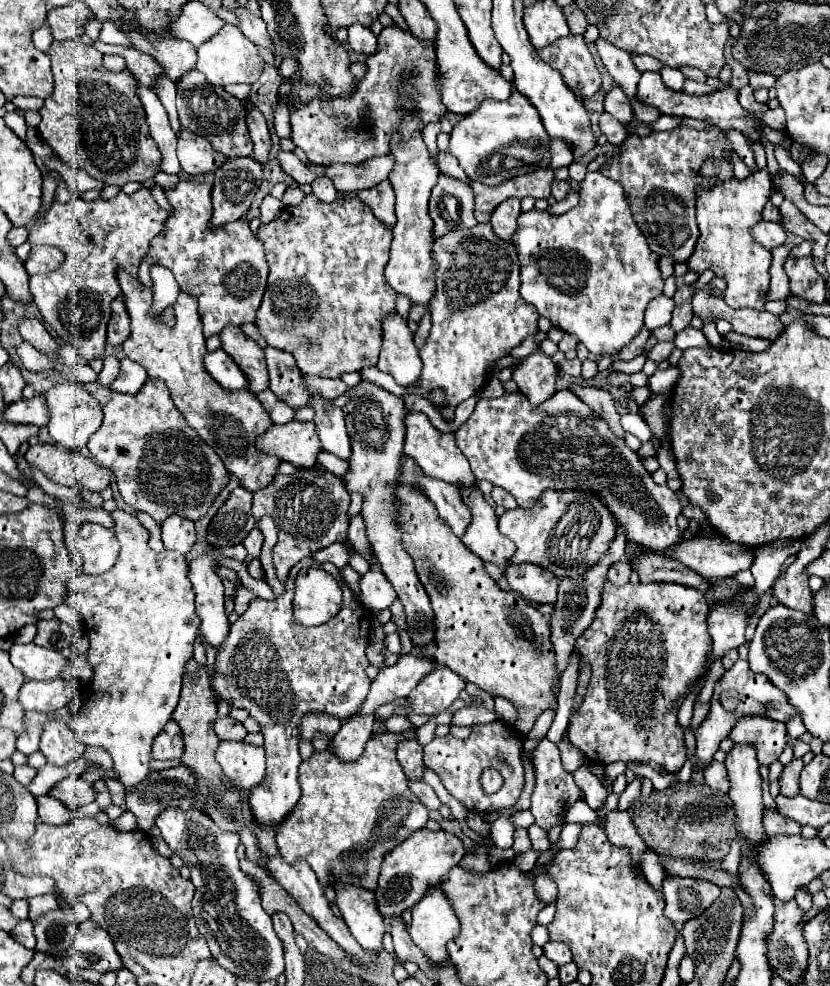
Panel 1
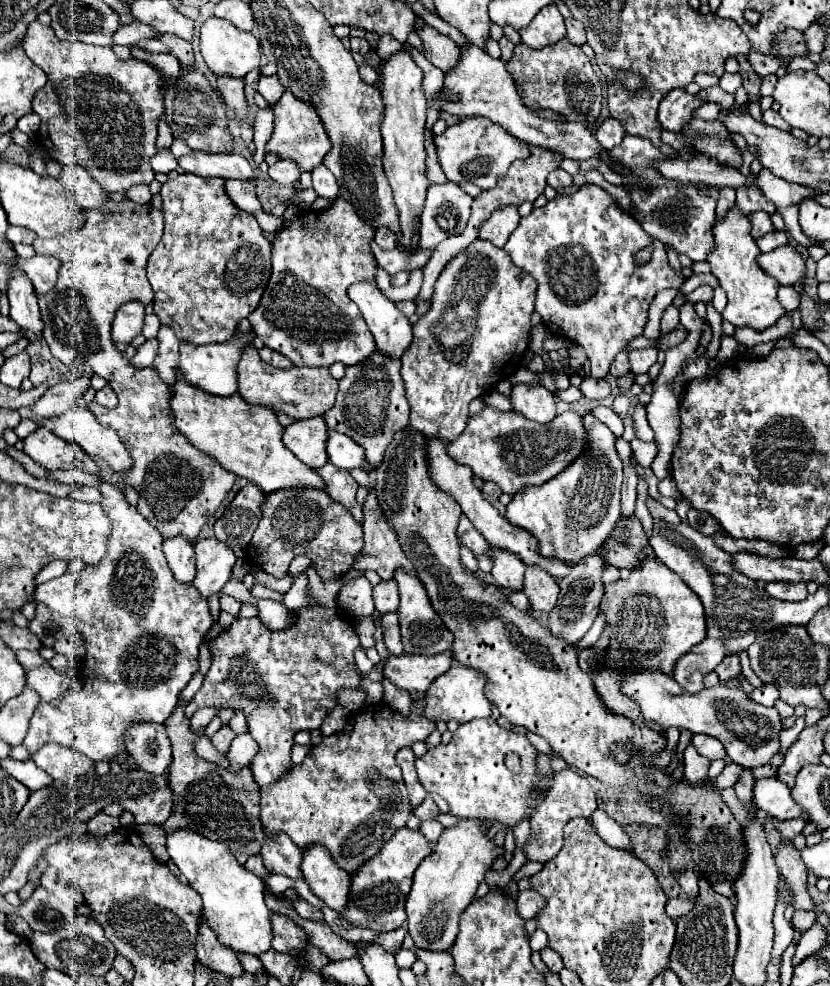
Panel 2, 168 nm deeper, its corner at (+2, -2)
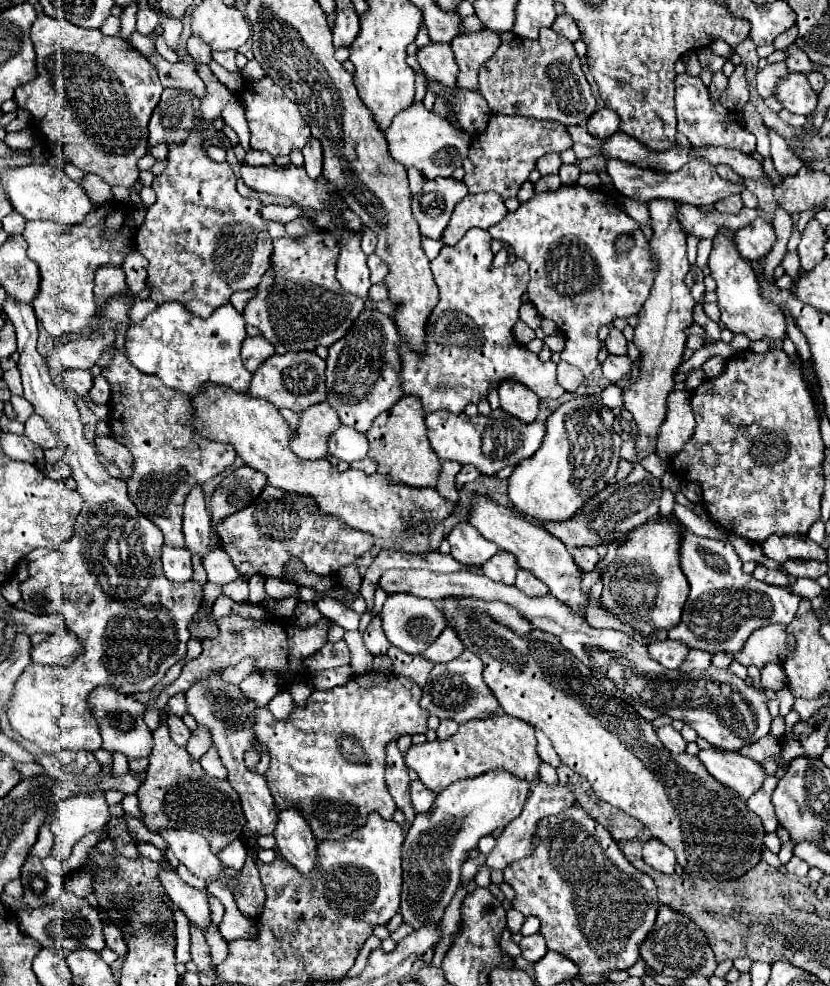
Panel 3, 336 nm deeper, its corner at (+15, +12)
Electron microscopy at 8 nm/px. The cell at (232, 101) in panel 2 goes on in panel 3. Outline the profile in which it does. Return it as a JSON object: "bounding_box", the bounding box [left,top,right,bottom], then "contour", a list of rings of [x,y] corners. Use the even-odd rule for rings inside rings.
{"bounding_box":[187,36,213,64],"contour":[[[193,36],[187,40],[187,52],[201,64],[209,64],[213,60],[209,46],[205,46],[205,42],[201,42],[199,38],[193,38]]]}

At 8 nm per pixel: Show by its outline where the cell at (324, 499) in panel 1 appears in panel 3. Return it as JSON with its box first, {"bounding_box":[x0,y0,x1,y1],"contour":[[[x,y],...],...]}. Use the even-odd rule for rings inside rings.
{"bounding_box":[217,486,375,578],"contour":[[[265,486],[263,492],[257,496],[257,500],[251,506],[247,506],[245,510],[225,518],[225,522],[221,522],[217,532],[219,532],[219,538],[221,538],[223,550],[229,554],[229,558],[233,560],[239,574],[245,574],[245,576],[261,574],[261,576],[273,576],[273,578],[281,576],[283,564],[291,556],[297,556],[307,566],[307,570],[321,574],[321,576],[331,576],[337,570],[341,570],[343,566],[353,564],[363,552],[371,550],[371,546],[375,542],[375,538],[369,536],[367,532],[353,530],[351,526],[345,526],[345,522],[341,522],[339,518],[323,514],[319,510],[317,502],[313,500],[313,496],[293,494],[289,490],[281,490],[281,488],[275,488],[275,486]]]}

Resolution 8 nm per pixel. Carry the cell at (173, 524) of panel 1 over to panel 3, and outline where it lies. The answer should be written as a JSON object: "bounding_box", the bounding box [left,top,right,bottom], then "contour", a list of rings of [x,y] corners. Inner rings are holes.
{"bounding_box":[163,546,191,582],"contour":[[[163,546],[163,574],[173,582],[187,582],[191,580],[191,554],[185,548],[171,548]]]}

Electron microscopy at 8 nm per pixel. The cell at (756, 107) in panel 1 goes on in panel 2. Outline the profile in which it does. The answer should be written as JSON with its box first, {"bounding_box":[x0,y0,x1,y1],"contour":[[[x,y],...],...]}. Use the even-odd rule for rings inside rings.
{"bounding_box":[762,110,790,132],"contour":[[[766,110],[764,116],[762,116],[762,120],[764,120],[766,124],[774,126],[774,128],[780,128],[782,132],[790,132],[790,124],[786,124],[786,122],[782,120],[782,116],[780,116],[778,112],[774,112],[774,110]]]}

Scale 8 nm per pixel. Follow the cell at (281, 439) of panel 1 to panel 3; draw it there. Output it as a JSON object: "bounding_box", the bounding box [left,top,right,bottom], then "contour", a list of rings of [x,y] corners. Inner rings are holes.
{"bounding_box":[289,402,337,460],"contour":[[[321,402],[309,406],[299,414],[299,426],[293,430],[289,448],[293,454],[305,460],[319,460],[327,456],[325,438],[337,428],[337,414],[329,410],[329,404]]]}

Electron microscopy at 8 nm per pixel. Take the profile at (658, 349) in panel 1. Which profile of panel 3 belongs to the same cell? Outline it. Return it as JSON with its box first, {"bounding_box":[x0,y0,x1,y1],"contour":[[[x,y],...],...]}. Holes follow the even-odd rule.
{"bounding_box":[605,328,627,354],"contour":[[[613,328],[605,340],[605,348],[609,350],[609,354],[627,354],[627,340],[623,332]]]}

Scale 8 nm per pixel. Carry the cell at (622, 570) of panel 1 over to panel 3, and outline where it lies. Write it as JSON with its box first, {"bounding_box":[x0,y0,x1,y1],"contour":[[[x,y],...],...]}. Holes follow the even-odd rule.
{"bounding_box":[573,548,599,572],"contour":[[[575,548],[573,550],[573,558],[577,562],[577,566],[583,572],[591,572],[595,568],[595,564],[599,562],[599,554],[595,548]]]}

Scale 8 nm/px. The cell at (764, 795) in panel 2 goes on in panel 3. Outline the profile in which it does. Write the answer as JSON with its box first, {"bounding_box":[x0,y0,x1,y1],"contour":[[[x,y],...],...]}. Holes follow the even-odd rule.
{"bounding_box":[699,748,767,800],"contour":[[[713,748],[701,750],[699,760],[707,772],[717,778],[717,782],[737,792],[741,800],[753,796],[763,786],[763,780],[767,776],[761,762],[731,752],[715,752]]]}

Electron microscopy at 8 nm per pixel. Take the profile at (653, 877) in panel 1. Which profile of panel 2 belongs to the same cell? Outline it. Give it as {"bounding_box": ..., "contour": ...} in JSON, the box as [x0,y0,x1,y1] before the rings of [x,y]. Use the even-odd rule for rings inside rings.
{"bounding_box":[592,810,630,850],"contour":[[[596,810],[592,814],[592,826],[596,828],[596,832],[602,836],[602,840],[606,840],[606,844],[610,846],[616,846],[616,848],[624,848],[624,850],[630,850],[630,840],[626,838],[624,830],[620,828],[620,824],[616,824],[614,820],[606,818],[604,816],[606,812],[602,810]]]}

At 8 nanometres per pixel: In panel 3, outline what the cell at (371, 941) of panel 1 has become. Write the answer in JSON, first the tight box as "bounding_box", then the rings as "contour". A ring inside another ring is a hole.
{"bounding_box":[275,810,319,874],"contour":[[[295,810],[279,812],[275,834],[277,848],[291,866],[295,866],[301,874],[309,874],[315,870],[319,842],[301,814],[297,814]]]}

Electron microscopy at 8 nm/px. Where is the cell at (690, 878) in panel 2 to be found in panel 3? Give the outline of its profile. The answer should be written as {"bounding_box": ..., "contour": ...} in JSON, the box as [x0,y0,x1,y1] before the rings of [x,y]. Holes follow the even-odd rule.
{"bounding_box":[643,838,677,874],"contour":[[[651,838],[649,842],[645,842],[643,858],[651,868],[655,868],[659,872],[665,872],[665,874],[673,874],[675,872],[677,858],[675,858],[673,850],[669,846],[665,846],[663,842],[659,842],[657,838]]]}

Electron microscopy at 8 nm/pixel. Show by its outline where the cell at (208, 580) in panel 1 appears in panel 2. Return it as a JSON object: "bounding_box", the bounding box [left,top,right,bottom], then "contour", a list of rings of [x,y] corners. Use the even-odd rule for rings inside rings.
{"bounding_box":[194,538,236,596],"contour":[[[202,538],[194,544],[196,550],[196,568],[198,574],[194,578],[194,586],[202,592],[202,596],[210,596],[222,590],[222,586],[232,576],[232,566],[236,562],[234,552],[228,544],[222,544],[218,538]]]}

